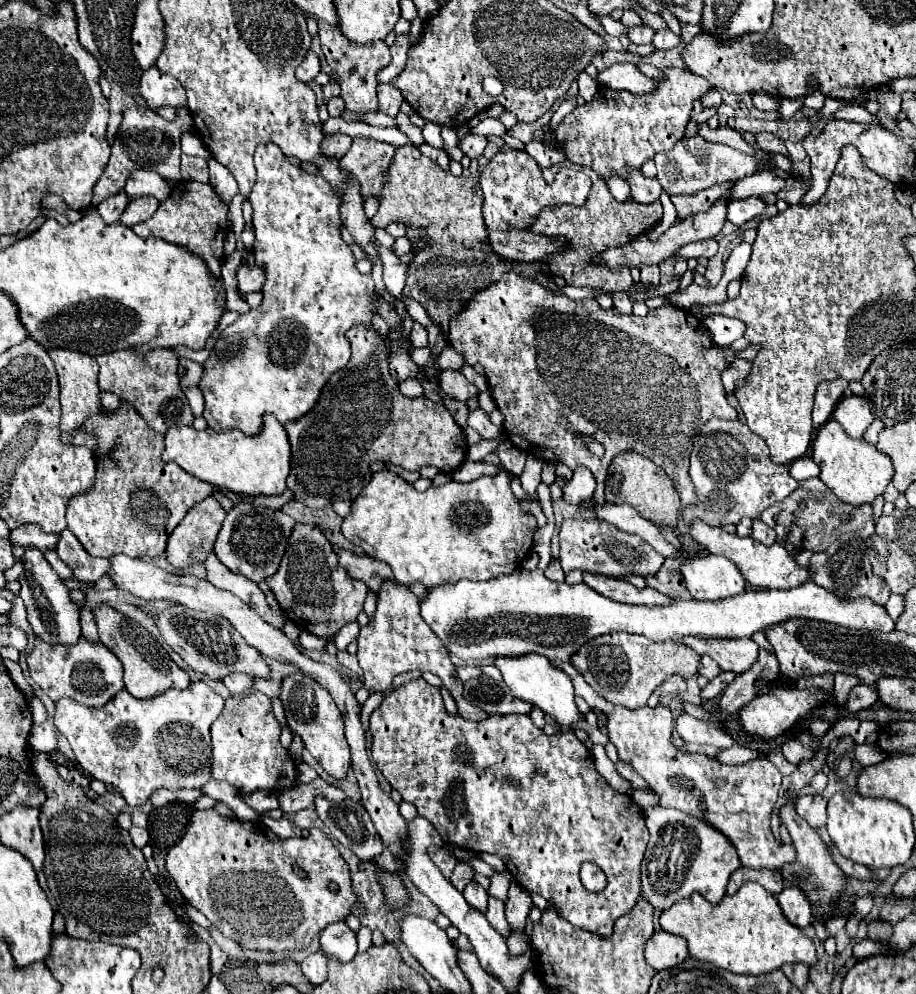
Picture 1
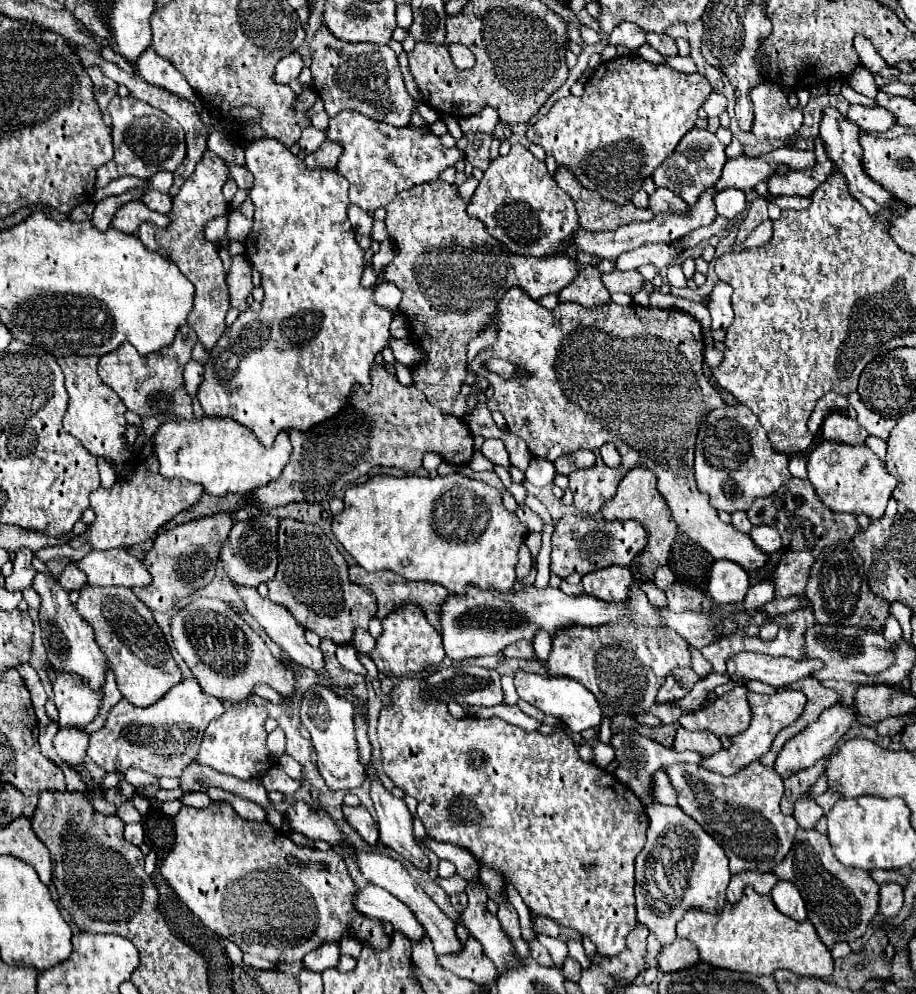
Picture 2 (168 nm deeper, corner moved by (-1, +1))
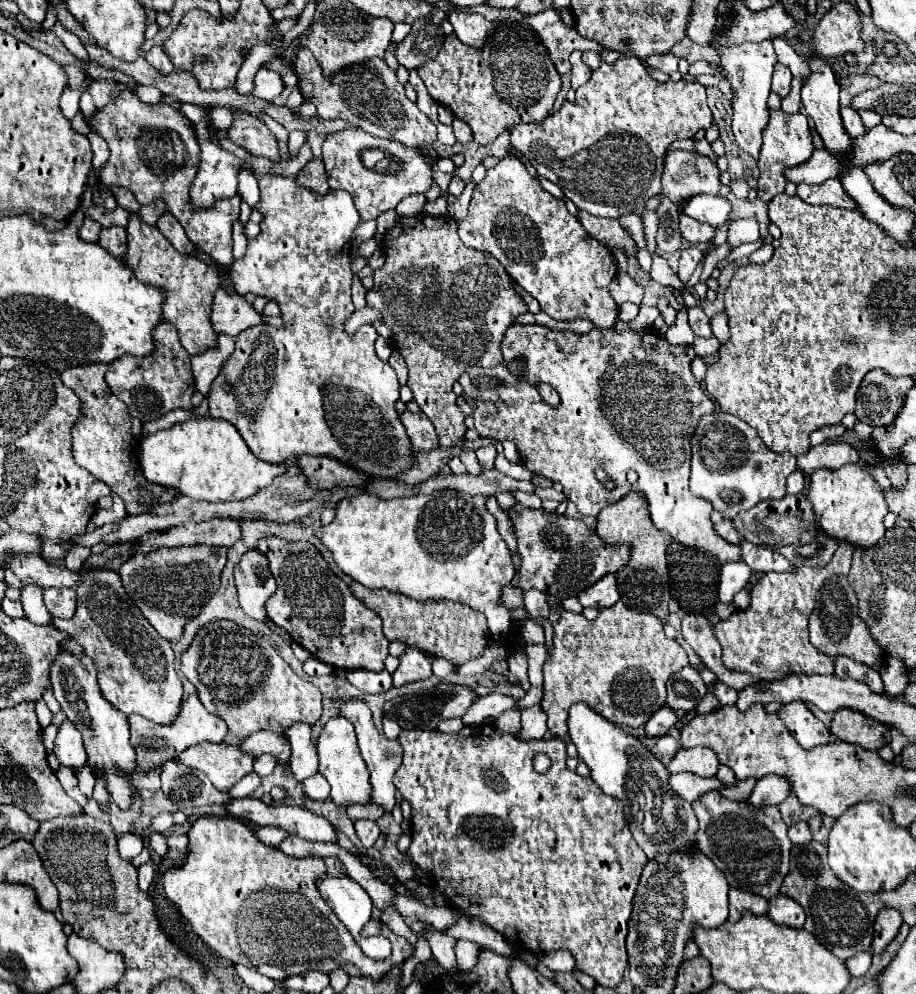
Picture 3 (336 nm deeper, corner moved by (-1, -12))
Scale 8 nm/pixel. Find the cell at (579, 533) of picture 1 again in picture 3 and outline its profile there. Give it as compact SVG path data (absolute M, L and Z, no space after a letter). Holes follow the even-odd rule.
M517 505L515 511L509 511L509 517L517 533L517 551L521 555L521 571L513 583L521 589L535 587L549 597L563 601L567 595L579 595L601 577L617 573L629 563L629 545L605 543L581 519L571 519L557 513L547 515L523 505Z

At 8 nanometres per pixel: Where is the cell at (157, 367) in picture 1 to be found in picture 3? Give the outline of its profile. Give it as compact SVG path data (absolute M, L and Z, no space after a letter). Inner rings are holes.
M163 321L163 325L157 327L157 353L151 353L149 357L119 357L117 361L109 363L109 369L105 373L105 381L115 397L119 397L129 413L137 417L139 421L155 421L163 417L169 411L175 409L193 409L191 395L193 389L193 375L191 375L191 363L189 353L179 341L177 329Z

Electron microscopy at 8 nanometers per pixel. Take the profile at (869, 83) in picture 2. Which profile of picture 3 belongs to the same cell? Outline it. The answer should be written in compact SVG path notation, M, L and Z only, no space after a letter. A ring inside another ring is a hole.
M802 77L793 78L789 95L781 101L781 109L785 113L799 113L799 109L801 109L800 91L803 83L804 79Z

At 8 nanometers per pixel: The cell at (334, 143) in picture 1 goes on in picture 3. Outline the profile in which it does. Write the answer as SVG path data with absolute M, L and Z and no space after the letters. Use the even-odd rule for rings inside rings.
M313 157L299 173L297 173L297 183L301 187L307 187L307 189L313 189L321 195L329 193L329 173L325 169L325 163L323 159L319 157Z

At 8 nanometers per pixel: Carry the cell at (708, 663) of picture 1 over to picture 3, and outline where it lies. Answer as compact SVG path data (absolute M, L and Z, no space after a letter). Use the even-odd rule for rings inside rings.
M841 541L827 567L795 567L795 571L787 573L765 573L751 589L751 607L713 625L717 641L723 647L723 665L729 671L743 671L761 681L773 681L789 673L831 675L833 659L809 643L807 619L821 583L833 573L849 573L853 549L849 541Z

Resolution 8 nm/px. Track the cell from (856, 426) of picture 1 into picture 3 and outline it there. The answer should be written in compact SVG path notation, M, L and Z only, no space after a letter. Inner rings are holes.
M833 441L833 443L815 445L809 449L809 453L797 457L797 469L813 473L819 467L837 469L845 463L855 463L855 461L859 461L859 453L853 445L843 441Z

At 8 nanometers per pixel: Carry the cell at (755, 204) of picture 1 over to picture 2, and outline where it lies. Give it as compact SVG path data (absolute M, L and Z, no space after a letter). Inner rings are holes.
M725 188L723 192L715 192L713 204L715 204L717 216L723 216L723 218L735 218L747 206L745 194L735 188Z

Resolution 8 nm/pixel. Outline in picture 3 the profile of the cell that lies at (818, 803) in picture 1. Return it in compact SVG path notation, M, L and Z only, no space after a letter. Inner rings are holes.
M799 821L799 823L793 823L793 825L789 827L789 839L791 839L795 845L805 845L805 843L811 841L811 837L813 837L813 833L811 833L807 821Z

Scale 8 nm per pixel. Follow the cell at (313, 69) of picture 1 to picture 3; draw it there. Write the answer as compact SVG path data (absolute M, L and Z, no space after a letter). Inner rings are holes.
M259 69L257 77L255 77L255 91L253 95L255 97L263 97L267 101L273 101L277 95L281 95L281 91L285 89L283 85L283 79L277 71L271 71L271 69Z

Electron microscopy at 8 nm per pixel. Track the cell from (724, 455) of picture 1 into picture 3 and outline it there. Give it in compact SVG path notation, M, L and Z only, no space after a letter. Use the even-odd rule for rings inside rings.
M723 411L701 417L691 451L691 493L711 501L725 519L733 519L769 497L785 497L787 475L797 469L793 455L771 451L751 425Z

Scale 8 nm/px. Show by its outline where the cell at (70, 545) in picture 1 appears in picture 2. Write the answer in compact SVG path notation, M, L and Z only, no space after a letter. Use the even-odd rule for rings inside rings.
M69 564L69 566L63 570L63 574L55 576L55 580L57 580L57 582L59 582L67 592L71 592L71 590L81 588L81 586L85 584L87 576L85 576L79 568L75 568L73 564Z

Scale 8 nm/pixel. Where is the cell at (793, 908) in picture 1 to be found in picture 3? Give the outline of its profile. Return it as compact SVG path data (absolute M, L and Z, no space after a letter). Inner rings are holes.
M777 895L769 901L767 917L771 921L775 921L777 925L787 925L787 927L795 927L795 929L801 929L805 923L805 913L803 913L801 905L797 905L793 899L789 899L785 895Z

